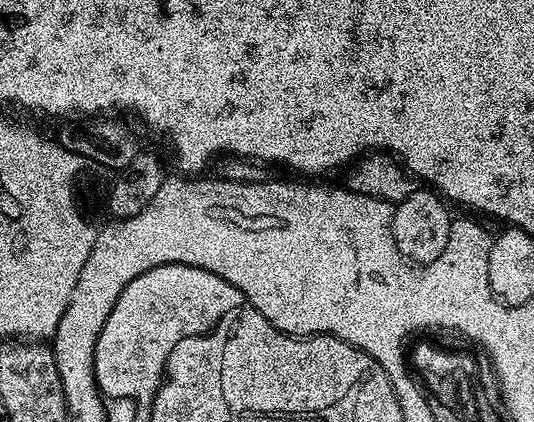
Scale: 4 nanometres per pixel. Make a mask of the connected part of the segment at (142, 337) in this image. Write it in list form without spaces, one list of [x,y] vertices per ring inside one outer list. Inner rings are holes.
[[[166,264],[145,270],[145,274],[121,290],[121,298],[117,298],[117,306],[113,306],[114,316],[107,321],[99,342],[98,386],[104,397],[131,402],[131,392],[139,392],[137,383],[143,376],[153,378],[163,364],[164,356],[181,336],[181,304],[177,304],[181,298],[181,284],[181,264]],[[146,354],[150,354],[148,359],[144,358]]]

